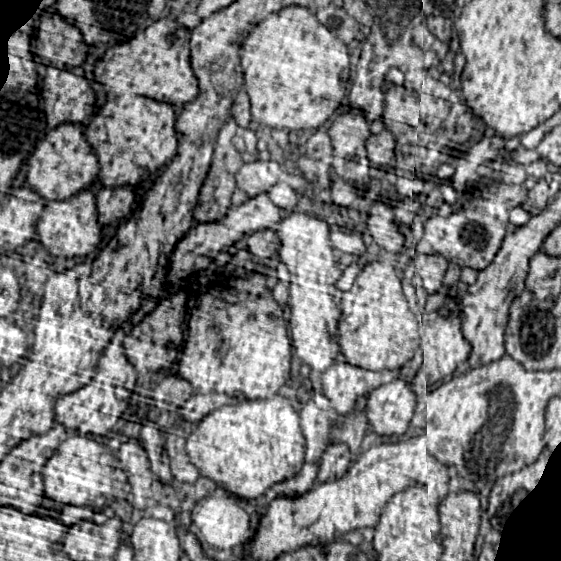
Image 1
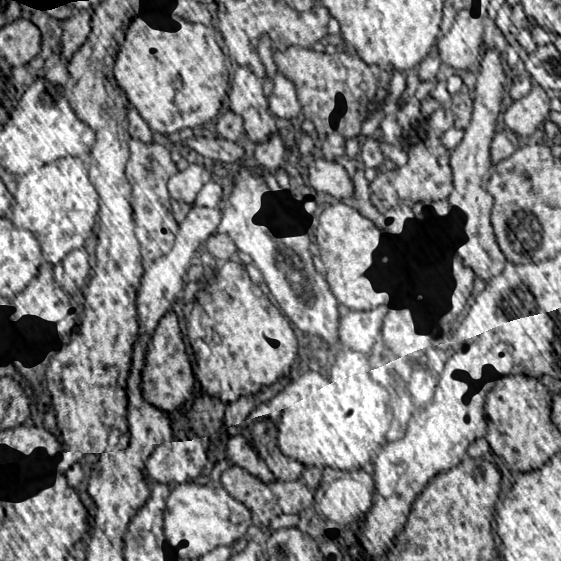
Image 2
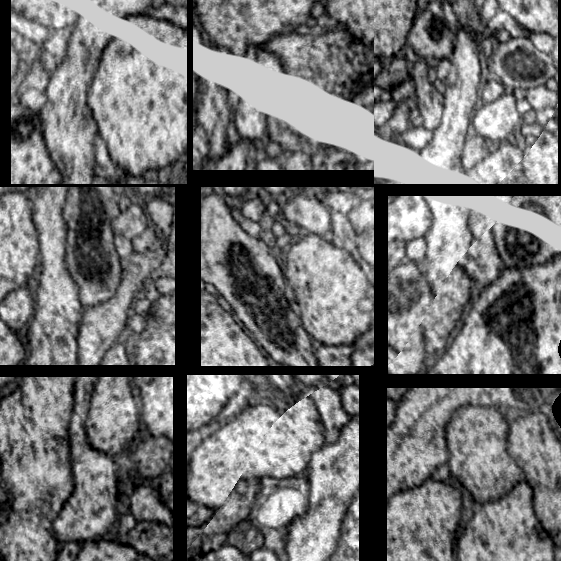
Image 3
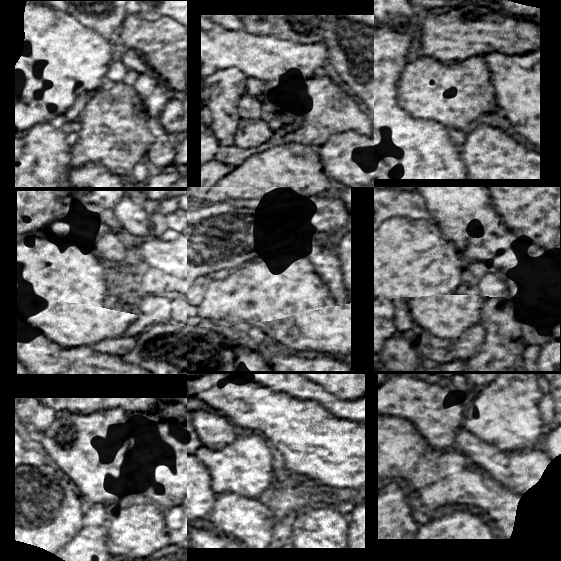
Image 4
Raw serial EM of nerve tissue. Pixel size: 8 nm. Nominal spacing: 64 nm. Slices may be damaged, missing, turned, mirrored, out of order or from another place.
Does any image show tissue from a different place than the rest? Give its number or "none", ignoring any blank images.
none

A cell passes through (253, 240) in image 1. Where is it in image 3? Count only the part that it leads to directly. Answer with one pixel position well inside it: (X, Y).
(166, 286)

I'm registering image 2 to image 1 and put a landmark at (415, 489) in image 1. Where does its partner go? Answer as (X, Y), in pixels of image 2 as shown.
(503, 385)

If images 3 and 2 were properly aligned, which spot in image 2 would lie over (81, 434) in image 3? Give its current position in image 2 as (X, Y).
(138, 384)

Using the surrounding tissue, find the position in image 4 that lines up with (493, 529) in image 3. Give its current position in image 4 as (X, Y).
(525, 103)

